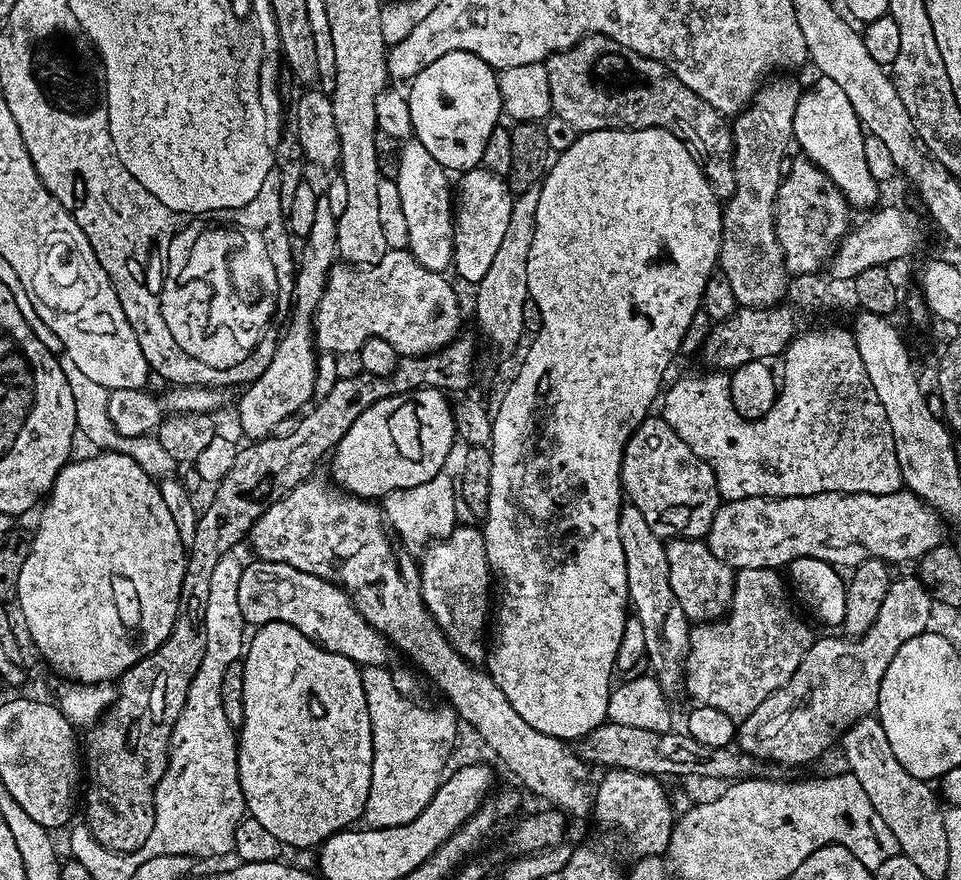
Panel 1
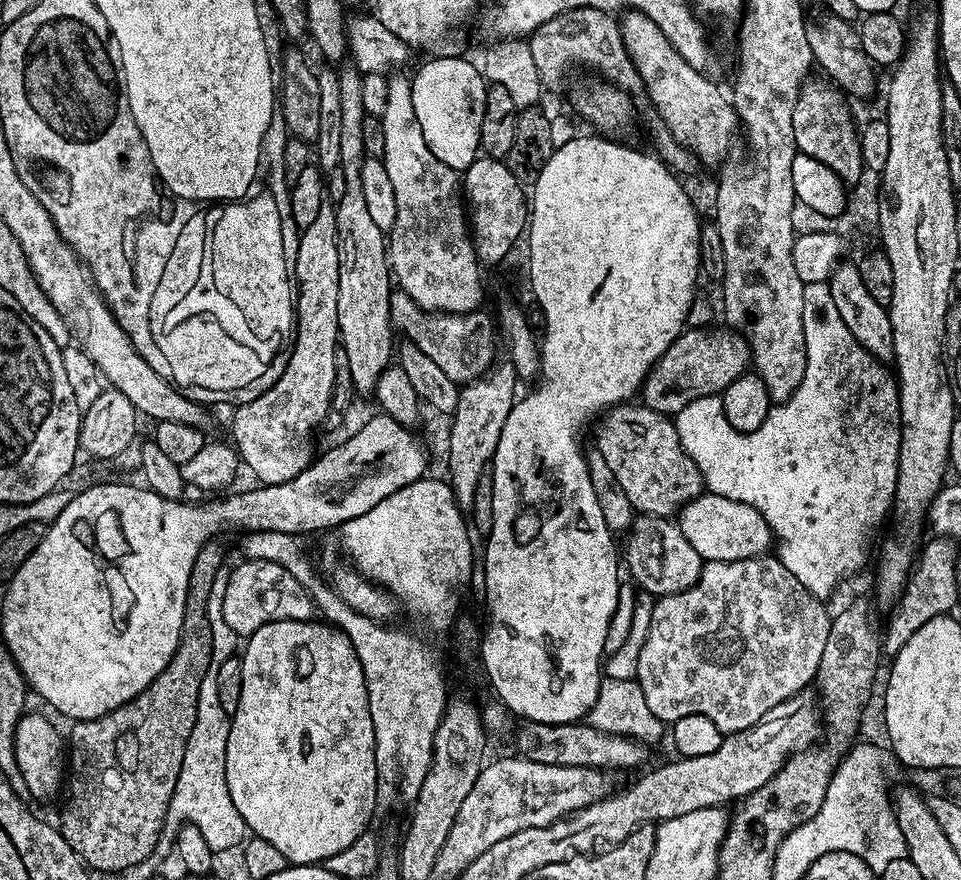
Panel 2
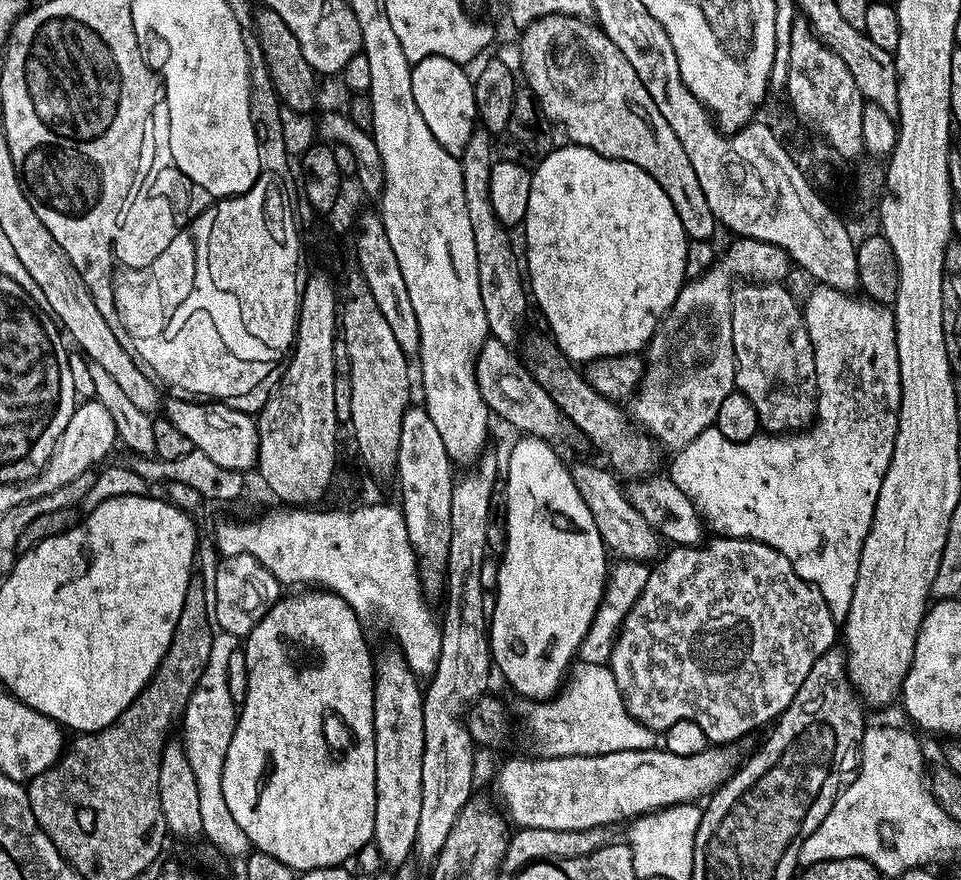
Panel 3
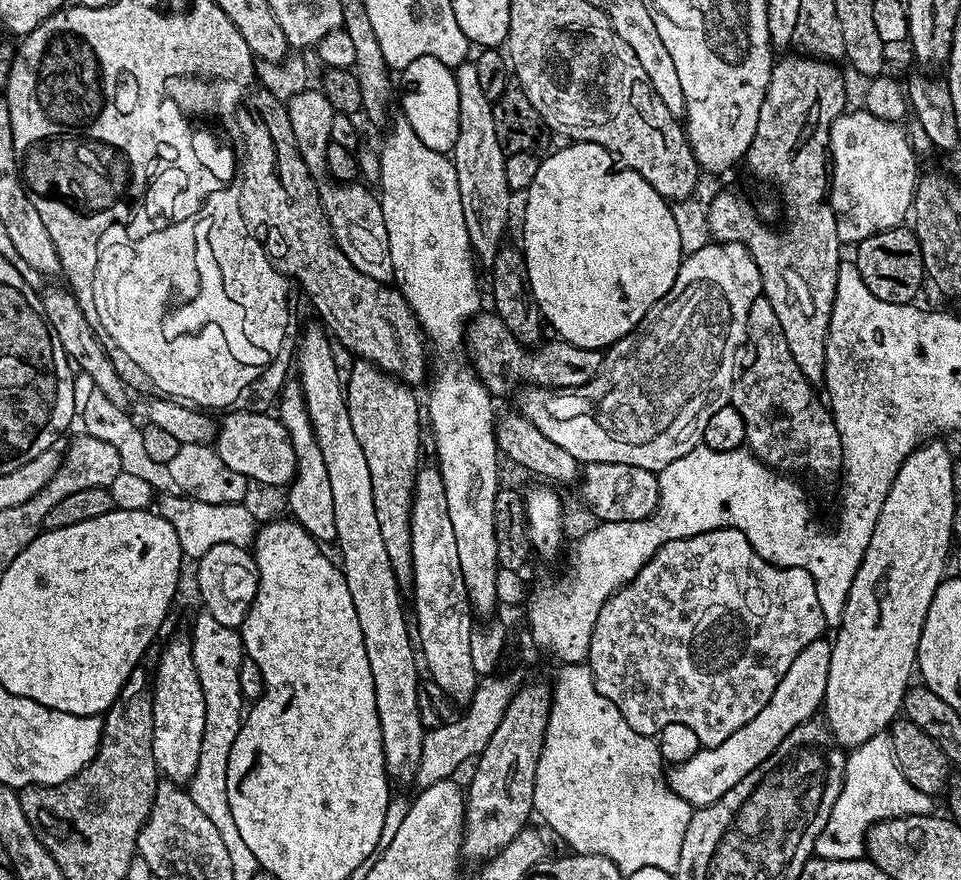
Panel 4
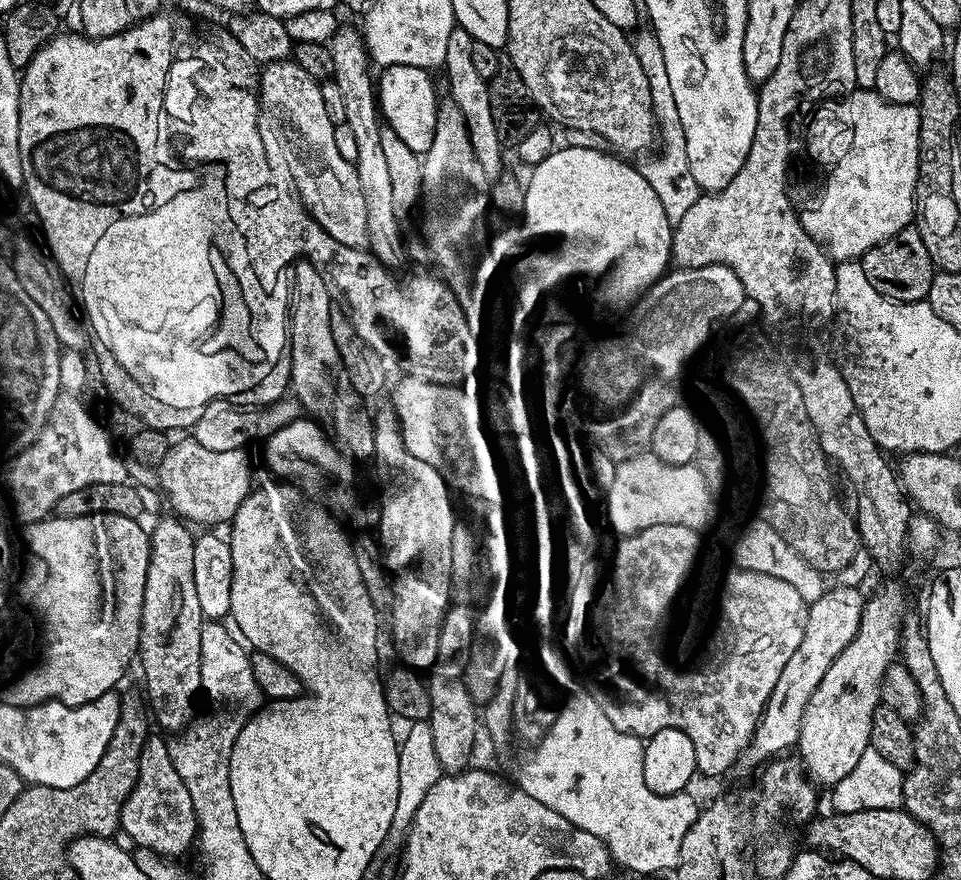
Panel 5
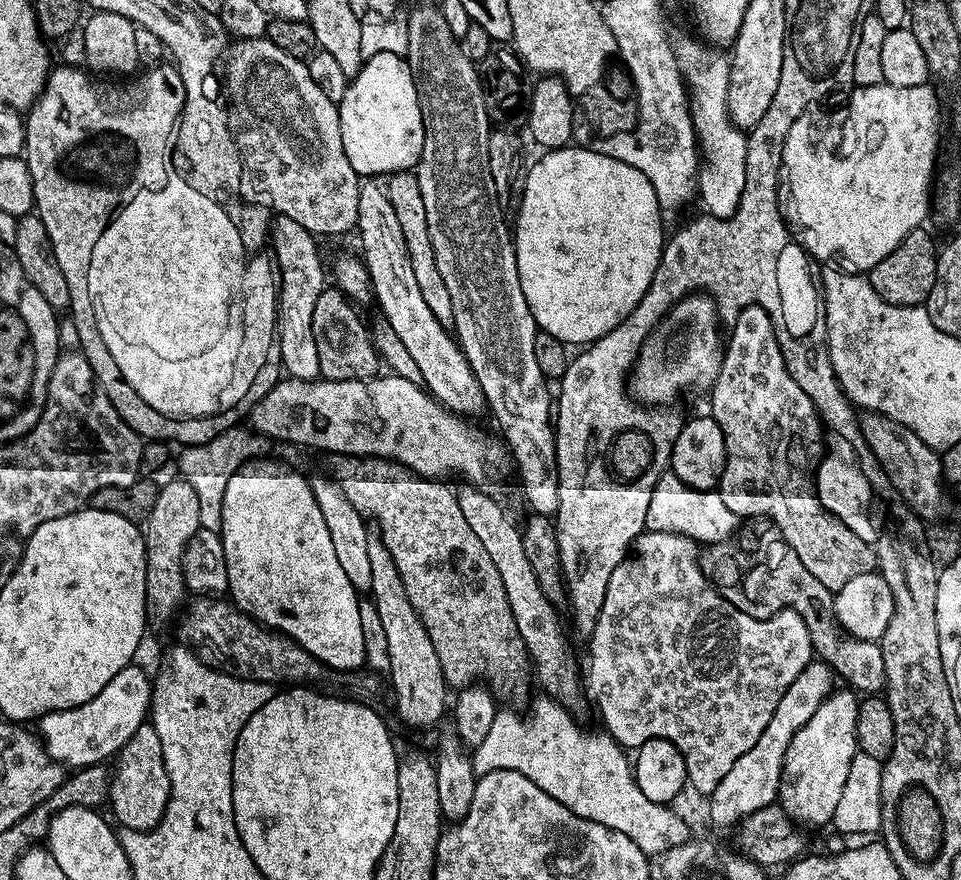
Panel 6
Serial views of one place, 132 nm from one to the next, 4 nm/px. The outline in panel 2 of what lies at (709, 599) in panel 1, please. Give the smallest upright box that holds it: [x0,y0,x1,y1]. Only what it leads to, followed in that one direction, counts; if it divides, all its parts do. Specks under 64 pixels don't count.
[622,515,705,597]

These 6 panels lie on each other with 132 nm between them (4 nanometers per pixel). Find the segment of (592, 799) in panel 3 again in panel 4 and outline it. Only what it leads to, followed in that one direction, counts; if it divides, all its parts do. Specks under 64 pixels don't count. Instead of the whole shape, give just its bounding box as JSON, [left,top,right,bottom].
[666,638,831,808]

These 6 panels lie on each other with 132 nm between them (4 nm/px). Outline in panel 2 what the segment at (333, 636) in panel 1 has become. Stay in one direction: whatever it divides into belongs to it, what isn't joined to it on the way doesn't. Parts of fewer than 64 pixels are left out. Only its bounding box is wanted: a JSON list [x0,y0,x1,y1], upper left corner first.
[219,559,314,637]

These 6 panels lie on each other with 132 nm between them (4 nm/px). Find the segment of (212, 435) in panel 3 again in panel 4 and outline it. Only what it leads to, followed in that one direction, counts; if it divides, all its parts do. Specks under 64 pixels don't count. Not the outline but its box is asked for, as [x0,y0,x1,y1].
[214,411,296,486]

